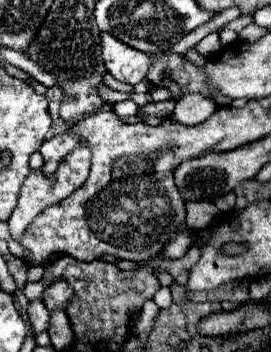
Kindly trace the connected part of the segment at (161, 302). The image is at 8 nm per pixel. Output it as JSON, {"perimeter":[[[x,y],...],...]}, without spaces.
{"perimeter":[[[159,288],[157,294],[153,296],[153,300],[155,300],[155,304],[157,304],[161,310],[167,310],[167,308],[171,306],[171,292],[169,292],[169,288]]]}

